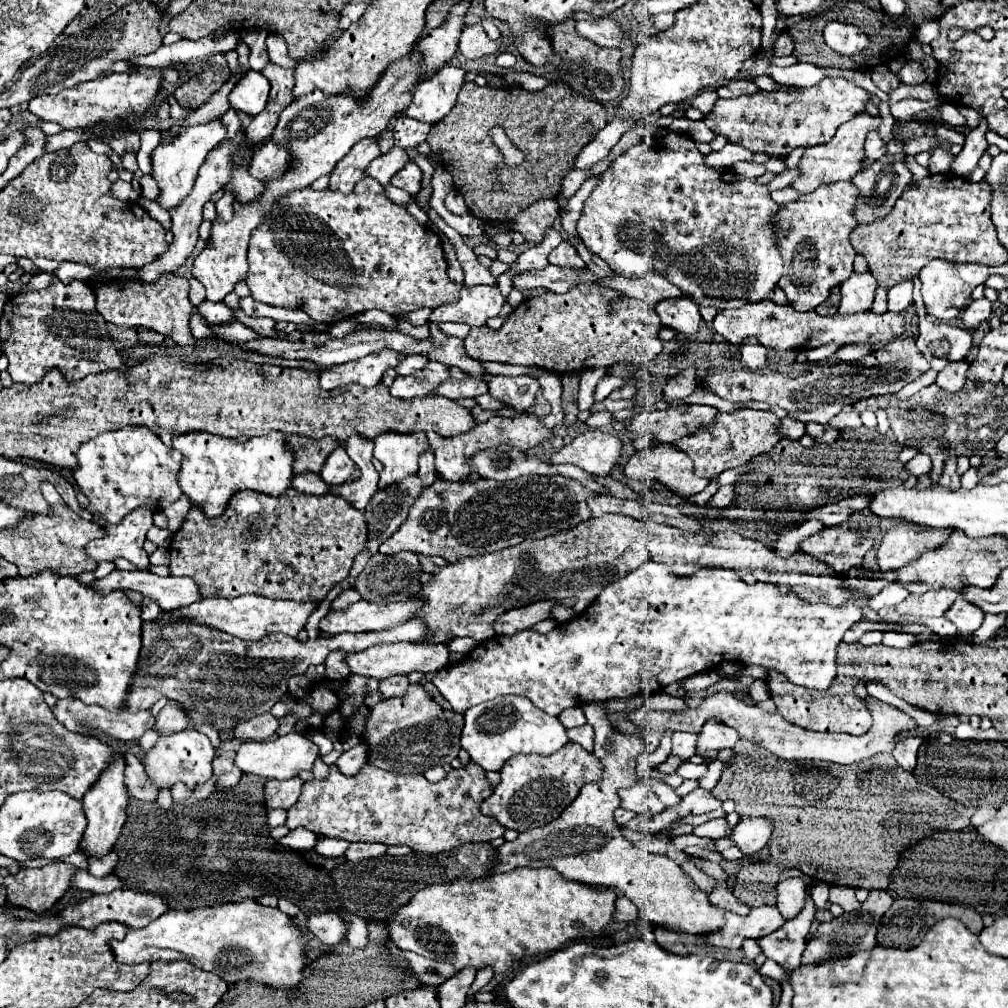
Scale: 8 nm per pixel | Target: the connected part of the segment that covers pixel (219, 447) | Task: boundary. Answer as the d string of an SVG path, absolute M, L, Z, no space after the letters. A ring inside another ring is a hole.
M196 431L174 437L172 447L182 453L182 467L178 473L182 493L208 517L220 517L236 491L250 489L266 495L282 495L294 479L292 453L286 449L282 433L248 437L238 443L236 439Z

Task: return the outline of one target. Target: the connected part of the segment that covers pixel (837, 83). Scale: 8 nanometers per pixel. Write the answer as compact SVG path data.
M826 77L806 89L756 91L756 95L738 99L718 99L714 111L704 117L704 123L716 135L724 135L730 143L738 143L752 153L786 157L796 147L828 143L842 123L866 109L868 99L870 93L852 81Z

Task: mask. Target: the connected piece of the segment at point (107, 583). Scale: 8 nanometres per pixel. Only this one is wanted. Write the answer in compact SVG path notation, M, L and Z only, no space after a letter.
M114 571L104 579L94 581L92 585L100 593L108 591L138 591L144 597L154 599L162 611L172 611L176 607L186 607L202 599L196 583L188 577L158 577L150 571Z

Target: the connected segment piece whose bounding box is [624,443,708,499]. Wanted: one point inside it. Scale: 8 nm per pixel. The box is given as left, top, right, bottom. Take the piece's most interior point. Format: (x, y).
(670, 467)

